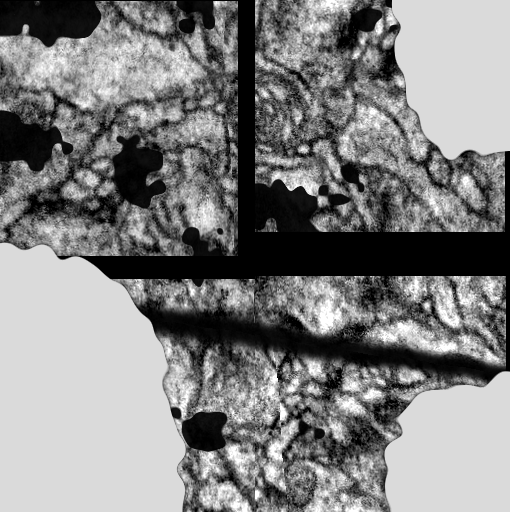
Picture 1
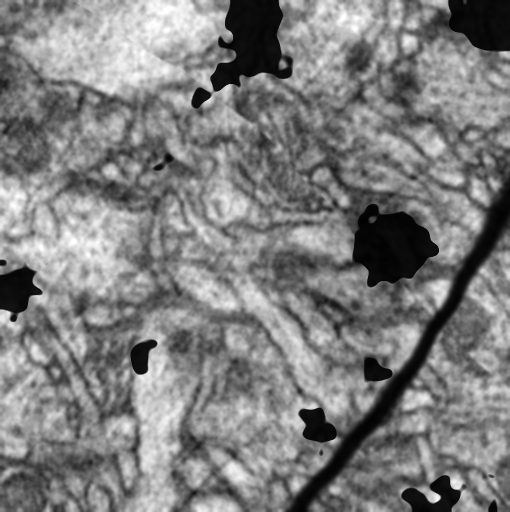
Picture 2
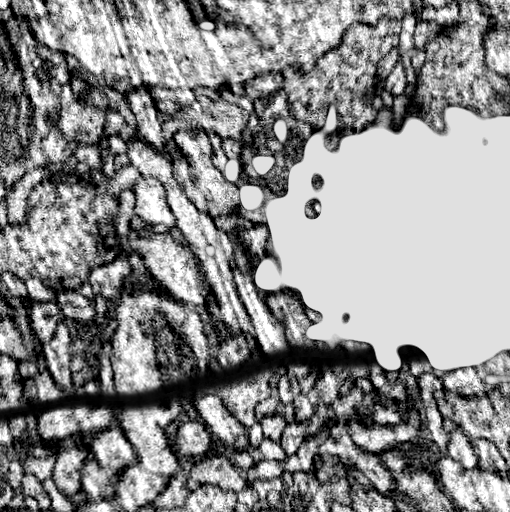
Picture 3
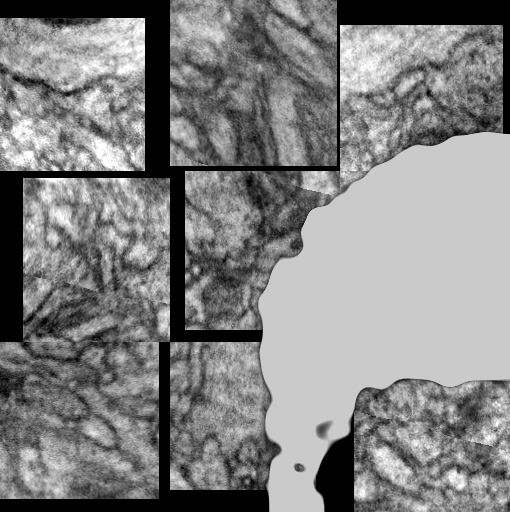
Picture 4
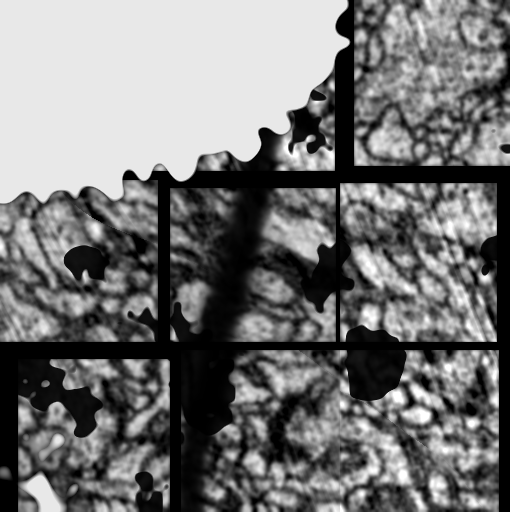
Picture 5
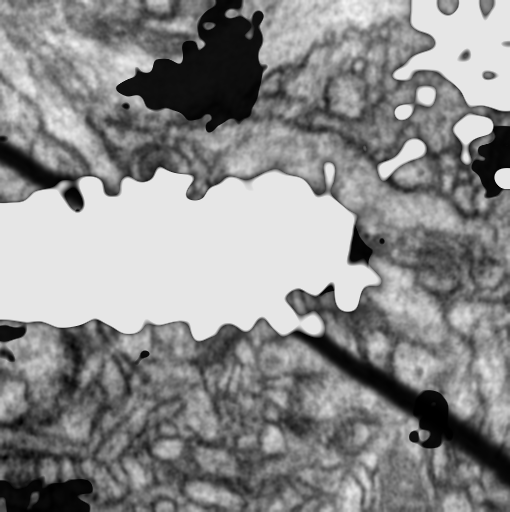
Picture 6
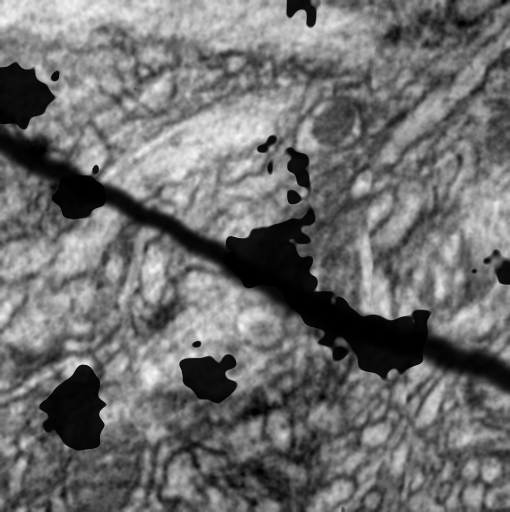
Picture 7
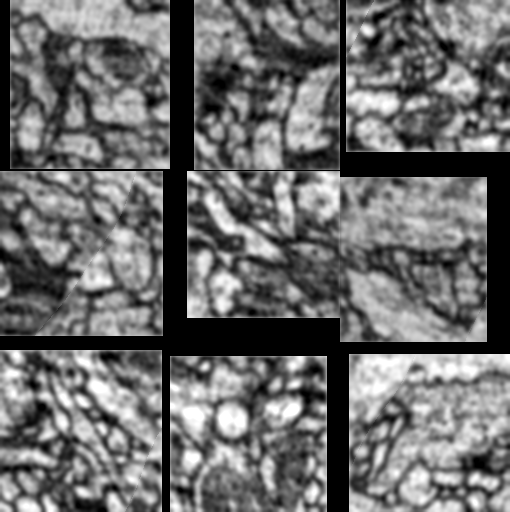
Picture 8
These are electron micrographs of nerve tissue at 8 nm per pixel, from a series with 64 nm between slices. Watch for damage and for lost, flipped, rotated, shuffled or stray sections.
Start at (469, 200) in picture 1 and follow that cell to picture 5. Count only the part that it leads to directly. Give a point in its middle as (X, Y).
(428, 188)

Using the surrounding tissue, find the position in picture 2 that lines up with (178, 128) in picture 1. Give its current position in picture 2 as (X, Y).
(212, 117)

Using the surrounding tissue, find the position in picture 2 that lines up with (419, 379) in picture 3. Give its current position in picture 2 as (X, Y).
(413, 415)

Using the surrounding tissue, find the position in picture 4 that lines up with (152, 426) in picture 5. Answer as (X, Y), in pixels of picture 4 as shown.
(292, 221)

